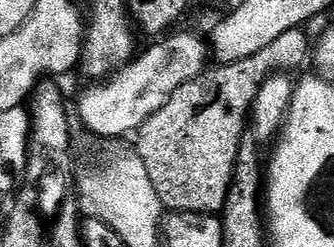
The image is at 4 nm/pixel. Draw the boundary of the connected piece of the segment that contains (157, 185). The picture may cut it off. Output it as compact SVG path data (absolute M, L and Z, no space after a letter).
M301 28L282 32L278 40L266 44L262 52L250 56L246 60L226 62L205 69L203 74L194 80L182 84L146 124L142 124L135 135L135 153L139 154L142 164L146 164L146 172L150 176L150 184L154 184L154 192L158 192L158 200L165 211L202 212L219 215L226 204L226 192L232 183L236 171L236 161L240 151L240 142L250 122L252 105L258 96L258 88L272 74L292 72L310 58L310 42L308 46L307 29Z

